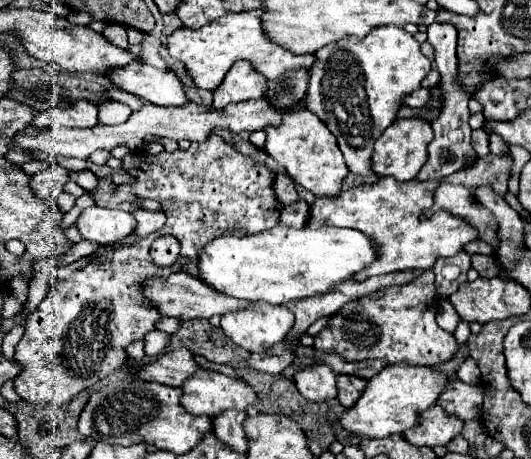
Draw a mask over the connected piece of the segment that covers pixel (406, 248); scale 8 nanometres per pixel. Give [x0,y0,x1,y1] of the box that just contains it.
[304,178,478,282]

